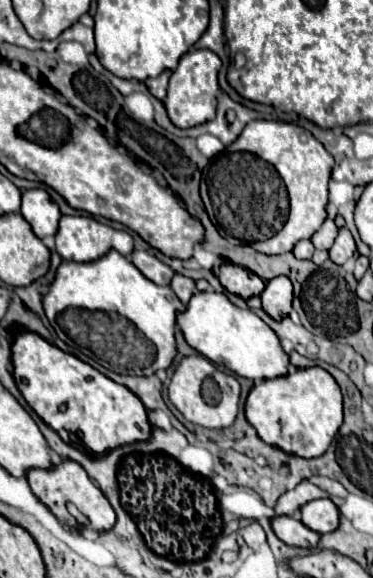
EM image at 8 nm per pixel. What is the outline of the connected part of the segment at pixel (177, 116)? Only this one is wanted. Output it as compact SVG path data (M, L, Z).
M191 49L181 57L177 69L169 79L169 89L167 89L167 113L173 125L187 129L215 119L219 69L221 69L221 59L209 49Z

